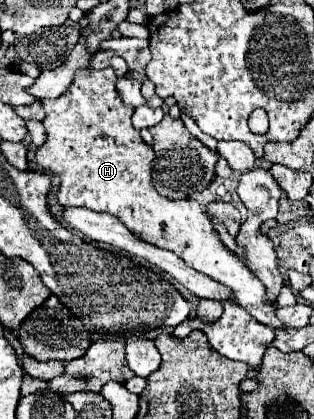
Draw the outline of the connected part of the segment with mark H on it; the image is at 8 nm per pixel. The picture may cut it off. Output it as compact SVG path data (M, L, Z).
M111 67L101 69L101 71L93 71L93 69L77 71L75 83L71 83L71 91L67 91L67 95L41 101L47 113L43 121L47 129L47 141L43 147L37 149L35 161L43 171L49 171L61 177L61 185L57 191L59 203L63 207L87 207L93 211L105 211L119 217L119 221L127 225L129 231L133 231L135 235L141 235L147 243L177 253L195 271L205 273L207 277L231 287L235 293L235 301L243 309L247 309L259 323L271 329L283 327L283 321L275 315L277 307L271 307L271 303L263 299L265 295L263 283L245 267L245 263L237 255L233 255L231 251L227 251L227 247L223 247L223 243L219 243L219 237L213 231L213 223L209 221L207 213L199 207L199 203L193 199L183 199L183 201L163 199L155 191L151 183L151 163L155 159L153 147L147 145L141 139L139 131L131 125L131 115L135 109L131 105L125 105L119 99L115 83L117 83L117 77L115 77L115 71L111 71Z

